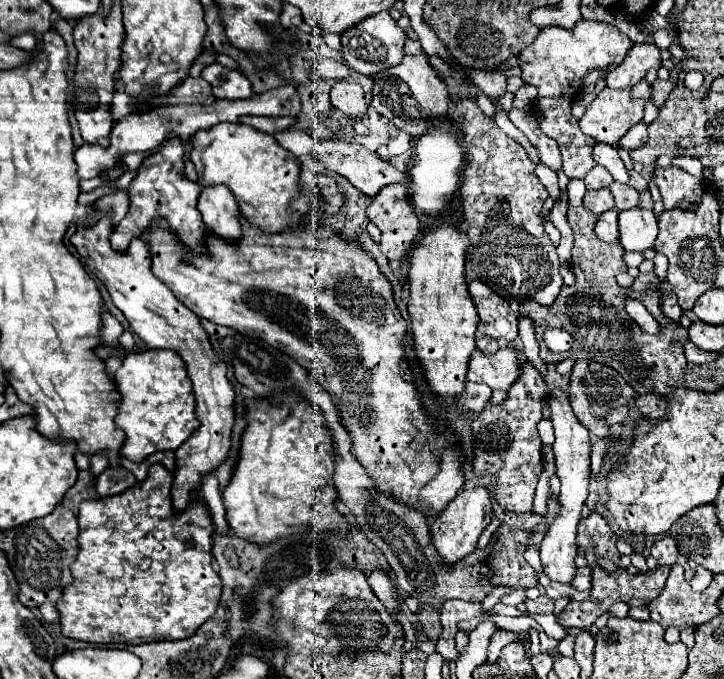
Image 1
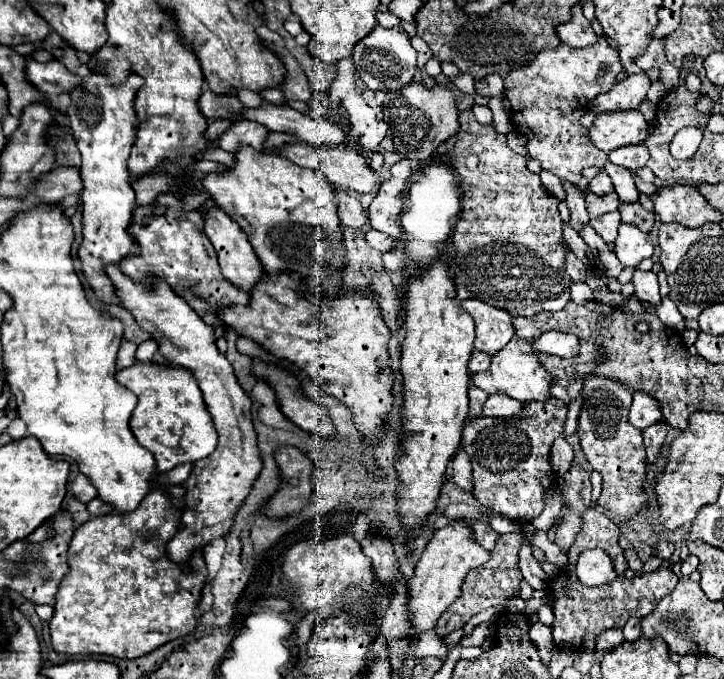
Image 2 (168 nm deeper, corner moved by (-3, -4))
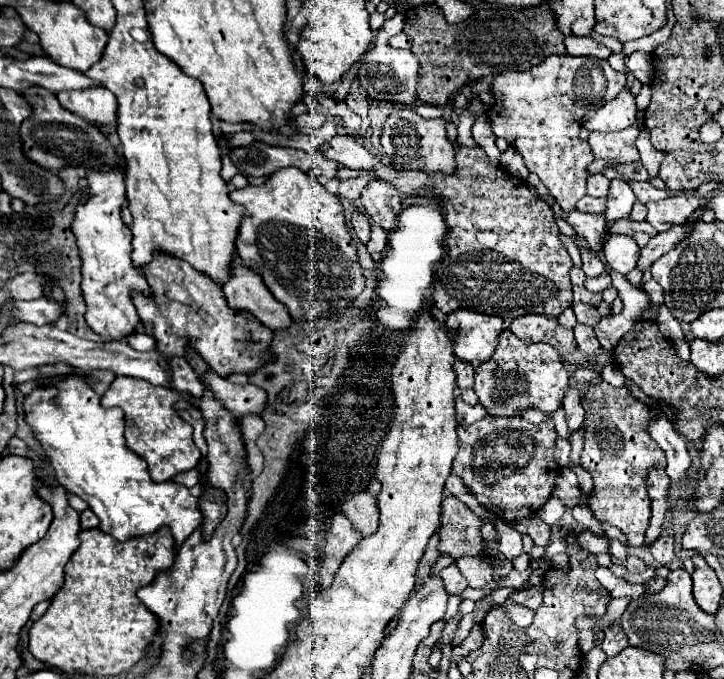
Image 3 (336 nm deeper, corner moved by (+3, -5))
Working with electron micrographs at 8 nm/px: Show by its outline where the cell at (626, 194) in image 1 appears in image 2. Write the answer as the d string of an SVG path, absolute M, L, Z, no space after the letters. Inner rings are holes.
M629 203L629 205L619 205L619 213L621 213L621 223L631 223L635 227L639 227L645 233L651 233L653 223L655 223L655 215L645 211L639 203Z

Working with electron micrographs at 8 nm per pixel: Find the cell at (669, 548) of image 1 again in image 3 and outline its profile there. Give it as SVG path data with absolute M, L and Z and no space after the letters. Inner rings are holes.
M659 536L653 544L651 544L651 554L655 558L657 564L665 566L673 560L673 538L671 536Z

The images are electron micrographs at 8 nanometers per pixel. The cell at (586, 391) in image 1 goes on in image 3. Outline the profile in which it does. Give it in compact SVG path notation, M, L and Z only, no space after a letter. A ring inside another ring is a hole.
M607 382L591 384L581 394L581 406L585 408L585 432L581 466L593 476L595 490L589 496L589 508L595 518L617 526L631 546L645 542L645 532L651 518L651 500L647 494L645 476L653 464L665 466L665 454L645 432L645 420L649 420L649 408L631 396L625 388L615 388Z

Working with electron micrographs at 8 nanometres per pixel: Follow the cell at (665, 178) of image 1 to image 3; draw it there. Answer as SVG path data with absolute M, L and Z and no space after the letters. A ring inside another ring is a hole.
M687 194L669 196L659 202L649 202L647 222L657 232L665 232L671 224L683 224L691 216L691 212L695 212L699 206L701 200L697 196L687 196Z

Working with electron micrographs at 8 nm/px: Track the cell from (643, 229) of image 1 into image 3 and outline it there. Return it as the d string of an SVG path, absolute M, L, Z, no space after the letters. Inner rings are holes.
M611 234L603 248L605 262L615 272L621 272L621 274L627 274L637 266L639 252L641 252L641 248L637 246L637 242L623 234Z

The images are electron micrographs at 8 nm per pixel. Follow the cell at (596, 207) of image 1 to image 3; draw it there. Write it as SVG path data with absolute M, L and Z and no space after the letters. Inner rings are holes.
M583 196L577 202L579 212L589 212L589 214L603 214L605 212L607 198L593 198L593 196Z

